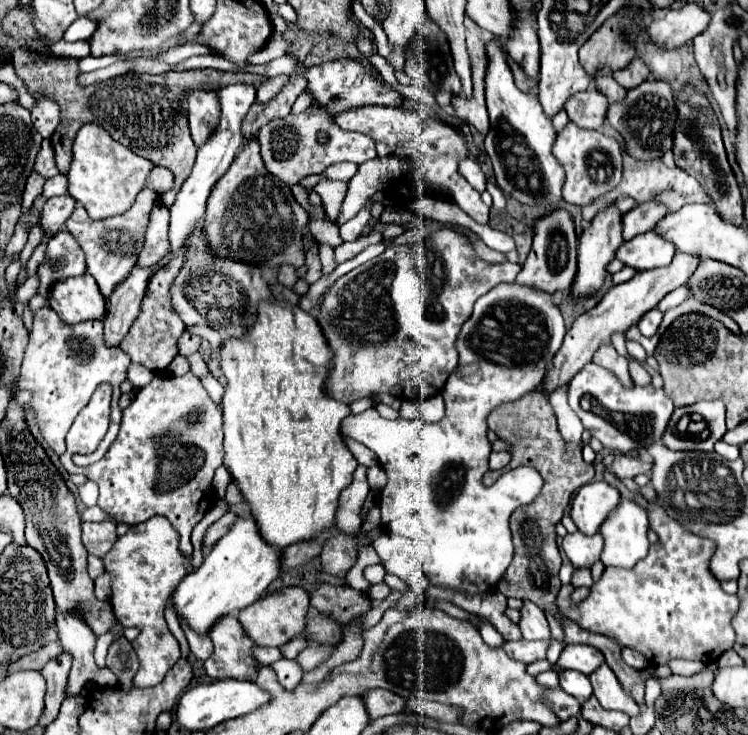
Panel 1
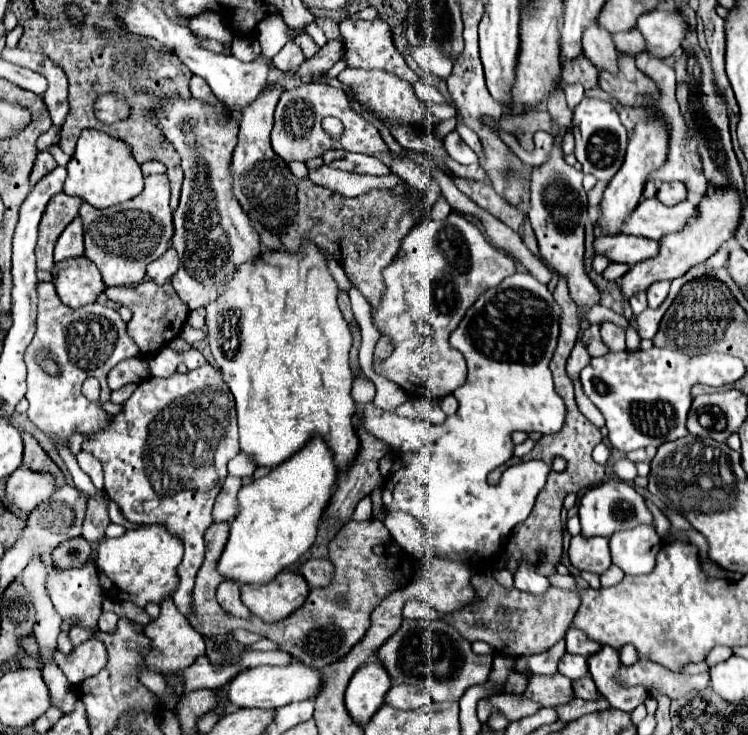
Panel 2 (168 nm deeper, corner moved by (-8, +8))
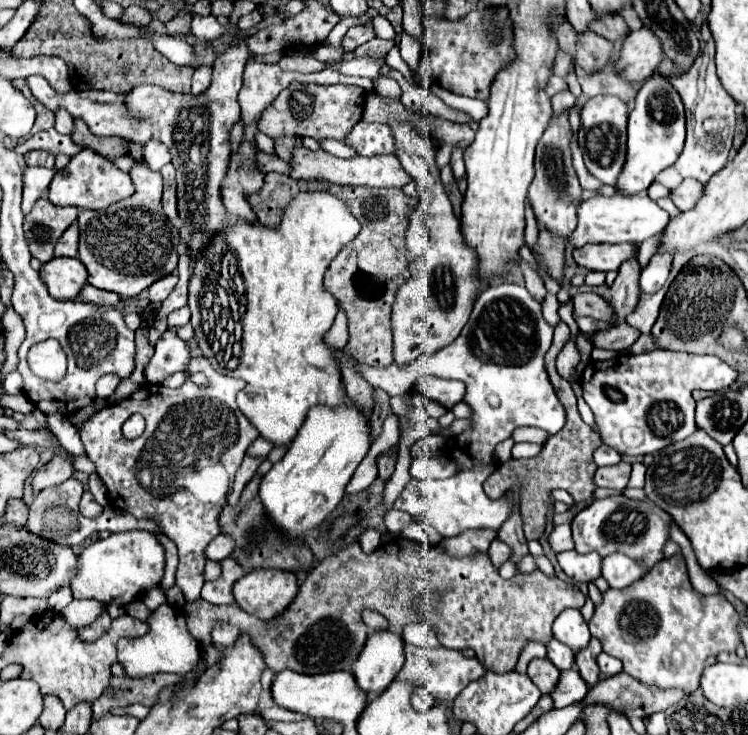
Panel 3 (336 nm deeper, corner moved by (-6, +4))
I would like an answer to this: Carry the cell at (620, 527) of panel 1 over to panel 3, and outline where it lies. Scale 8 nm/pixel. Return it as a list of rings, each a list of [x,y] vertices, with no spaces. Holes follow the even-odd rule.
[[[613,553],[603,559],[601,575],[611,589],[625,589],[627,585],[641,579],[645,575],[645,569],[641,567],[641,563],[629,559],[627,555]]]

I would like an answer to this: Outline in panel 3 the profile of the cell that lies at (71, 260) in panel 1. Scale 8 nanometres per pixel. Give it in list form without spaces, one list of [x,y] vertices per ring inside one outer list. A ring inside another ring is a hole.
[[[73,223],[57,241],[55,245],[55,257],[77,257],[77,241],[79,241],[79,227],[77,223]]]

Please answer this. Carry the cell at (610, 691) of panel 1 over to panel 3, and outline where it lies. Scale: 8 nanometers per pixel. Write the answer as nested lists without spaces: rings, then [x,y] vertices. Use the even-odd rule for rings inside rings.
[[[591,637],[589,645],[583,651],[575,653],[575,667],[583,675],[583,679],[589,687],[593,687],[599,681],[599,667],[597,667],[597,661],[595,661],[595,657],[599,653],[601,653],[601,643],[595,637]]]

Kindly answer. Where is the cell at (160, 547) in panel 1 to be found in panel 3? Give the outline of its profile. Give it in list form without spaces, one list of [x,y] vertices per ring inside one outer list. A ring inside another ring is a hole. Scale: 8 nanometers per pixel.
[[[125,531],[113,533],[103,541],[89,545],[79,555],[79,575],[71,583],[75,599],[95,599],[103,605],[127,605],[147,589],[161,583],[165,569],[165,549],[153,533]]]

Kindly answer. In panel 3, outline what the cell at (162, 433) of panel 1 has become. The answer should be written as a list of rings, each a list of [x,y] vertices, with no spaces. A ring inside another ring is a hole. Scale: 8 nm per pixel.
[[[205,357],[191,359],[187,371],[205,373],[211,385],[201,389],[187,379],[177,389],[167,389],[159,385],[157,395],[155,395],[155,385],[145,385],[137,389],[131,397],[115,405],[107,405],[95,417],[85,421],[81,427],[81,439],[85,445],[87,457],[95,463],[97,473],[107,487],[107,497],[109,497],[111,507],[121,509],[121,511],[131,511],[131,515],[135,515],[137,519],[155,519],[165,531],[165,535],[177,545],[179,567],[175,573],[175,583],[181,587],[185,601],[197,601],[201,587],[205,583],[203,549],[219,535],[217,517],[223,505],[227,503],[227,495],[231,493],[235,471],[239,469],[247,447],[259,437],[259,431],[251,427],[251,421],[237,407],[235,397],[243,389],[241,379],[227,377],[215,371]],[[133,413],[141,413],[147,425],[141,437],[125,439],[121,433],[121,427]]]

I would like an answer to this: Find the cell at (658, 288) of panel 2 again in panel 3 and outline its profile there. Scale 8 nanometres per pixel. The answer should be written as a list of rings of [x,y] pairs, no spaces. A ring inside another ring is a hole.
[[[655,253],[641,271],[641,291],[655,293],[667,281],[669,267],[671,267],[671,255]]]

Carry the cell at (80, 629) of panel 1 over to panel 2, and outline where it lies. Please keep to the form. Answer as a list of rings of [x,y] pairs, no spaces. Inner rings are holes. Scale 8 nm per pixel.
[[[87,563],[81,569],[51,571],[51,575],[47,579],[47,593],[53,601],[55,611],[61,615],[61,619],[77,619],[79,627],[89,627],[93,631],[97,629],[105,591],[101,591],[101,583],[97,579],[97,567],[93,563]]]

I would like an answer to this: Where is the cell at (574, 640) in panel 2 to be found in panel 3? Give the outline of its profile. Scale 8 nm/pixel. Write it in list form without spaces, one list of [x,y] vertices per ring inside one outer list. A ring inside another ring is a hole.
[[[567,609],[561,611],[559,617],[553,623],[553,635],[567,643],[573,651],[579,651],[583,647],[587,647],[591,635],[589,635],[589,627],[581,615],[579,609]]]

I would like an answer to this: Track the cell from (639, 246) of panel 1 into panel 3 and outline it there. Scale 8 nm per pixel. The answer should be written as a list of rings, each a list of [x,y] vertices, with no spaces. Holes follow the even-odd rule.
[[[631,243],[623,245],[585,245],[581,249],[573,251],[573,259],[577,265],[589,269],[589,271],[617,271],[619,265],[631,257],[633,253]]]

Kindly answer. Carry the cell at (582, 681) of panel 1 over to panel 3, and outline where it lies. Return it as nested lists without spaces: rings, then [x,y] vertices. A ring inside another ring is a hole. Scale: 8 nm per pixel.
[[[555,637],[547,643],[547,657],[559,671],[565,671],[575,663],[575,653],[565,643],[559,643]]]

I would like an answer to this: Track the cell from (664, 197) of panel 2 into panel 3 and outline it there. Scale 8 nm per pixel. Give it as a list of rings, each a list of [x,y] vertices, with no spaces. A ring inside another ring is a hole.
[[[683,179],[683,183],[671,191],[671,201],[681,209],[689,211],[703,195],[703,185],[695,179]]]

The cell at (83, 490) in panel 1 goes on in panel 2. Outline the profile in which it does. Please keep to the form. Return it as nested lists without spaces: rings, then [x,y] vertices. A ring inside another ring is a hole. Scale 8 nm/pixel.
[[[83,451],[77,455],[77,463],[91,477],[93,485],[97,489],[103,489],[103,469],[101,469],[101,463],[91,453],[83,453]]]

